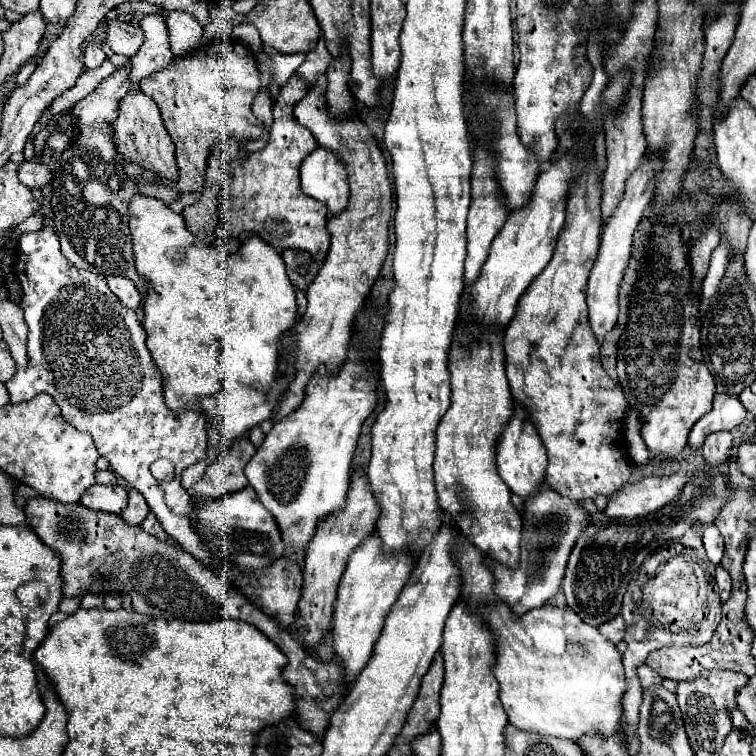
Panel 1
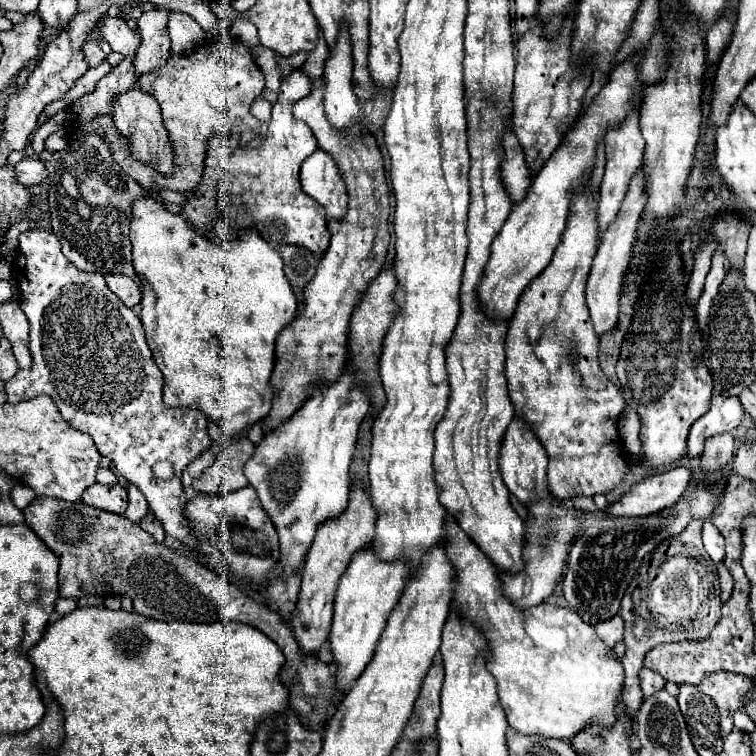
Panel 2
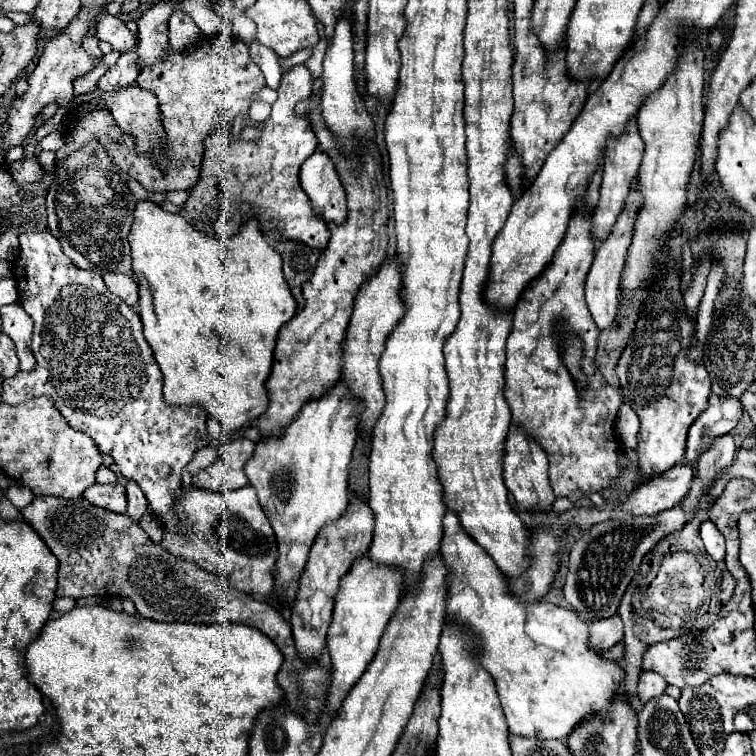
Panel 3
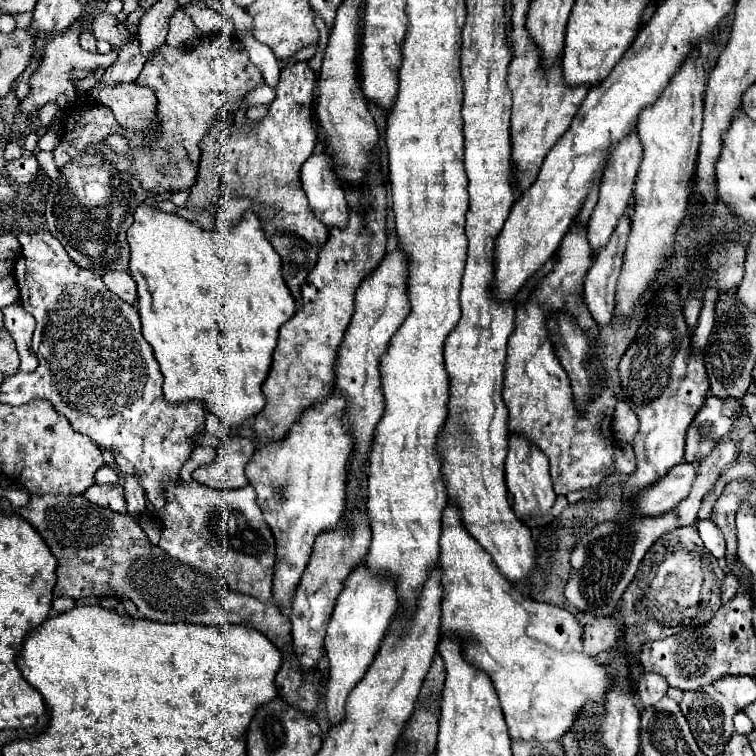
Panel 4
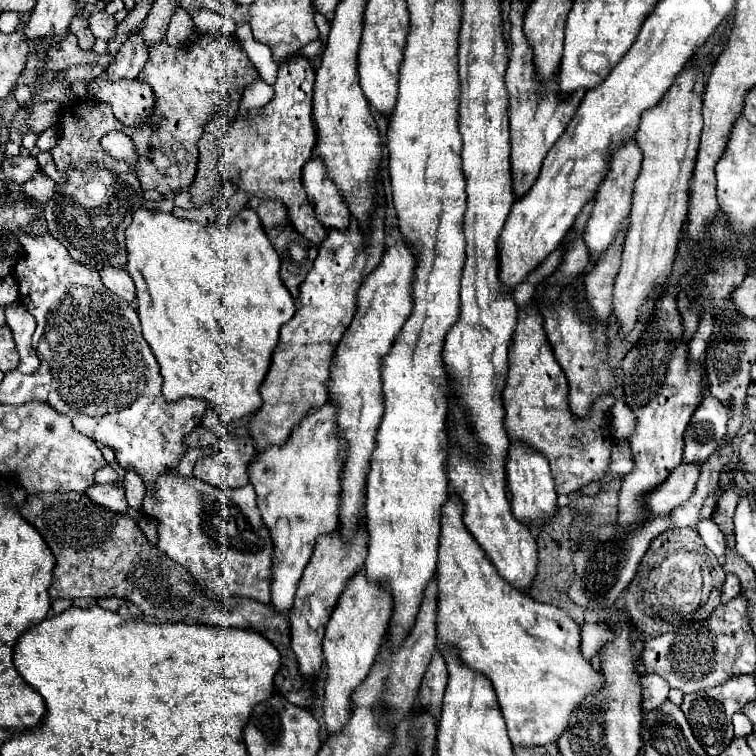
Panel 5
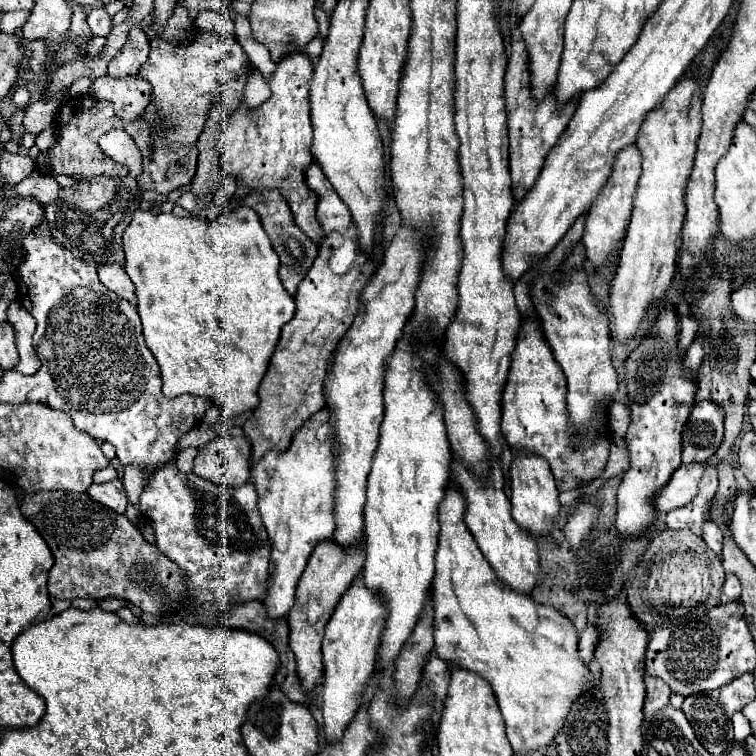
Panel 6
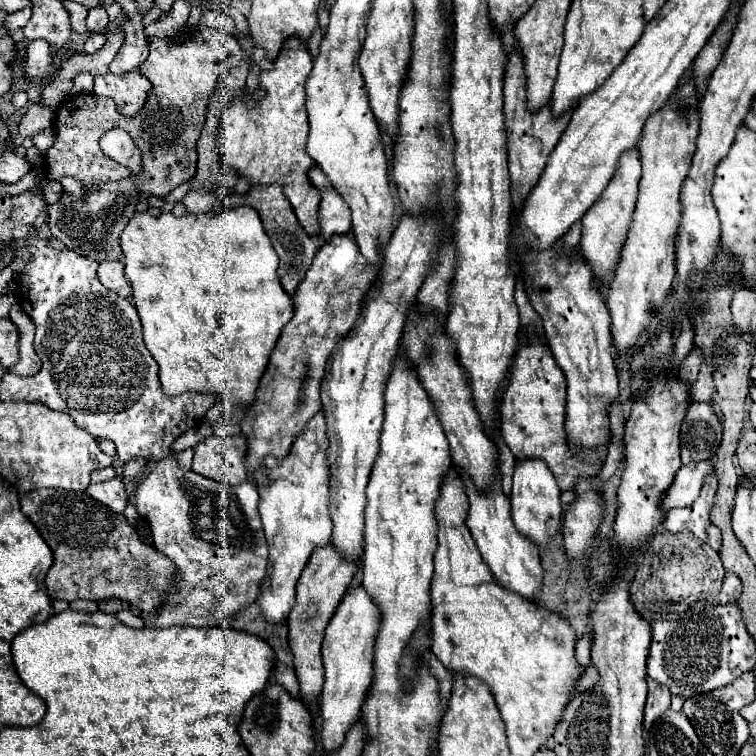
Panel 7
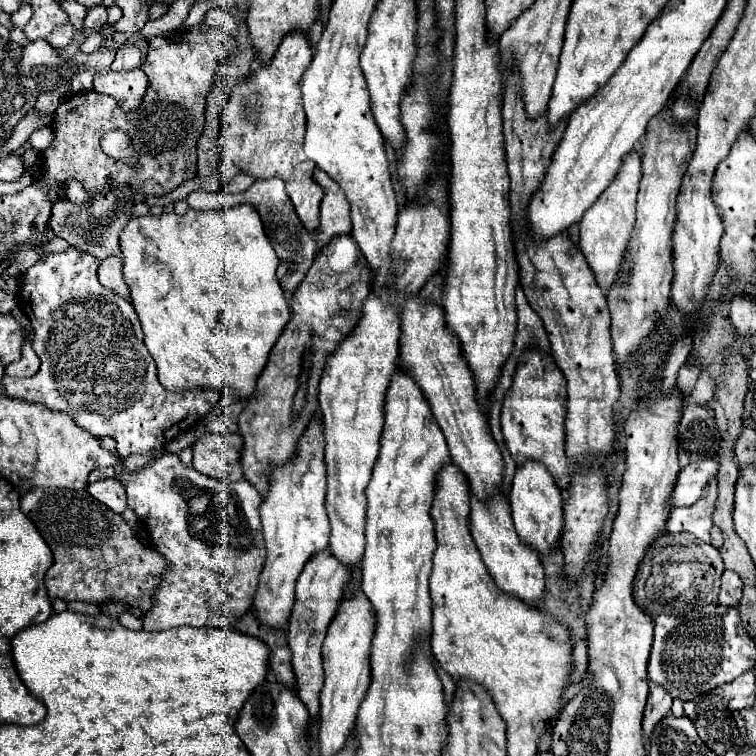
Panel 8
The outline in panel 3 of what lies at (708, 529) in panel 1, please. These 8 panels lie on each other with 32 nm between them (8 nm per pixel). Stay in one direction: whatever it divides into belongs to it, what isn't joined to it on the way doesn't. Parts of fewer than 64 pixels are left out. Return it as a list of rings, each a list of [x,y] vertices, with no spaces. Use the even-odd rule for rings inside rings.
[[[709,519],[706,520],[706,522],[702,522],[702,526],[700,526],[700,536],[702,536],[702,540],[704,540],[706,552],[708,552],[716,562],[724,560],[724,536],[720,534],[720,530],[716,530],[716,526],[714,526]]]

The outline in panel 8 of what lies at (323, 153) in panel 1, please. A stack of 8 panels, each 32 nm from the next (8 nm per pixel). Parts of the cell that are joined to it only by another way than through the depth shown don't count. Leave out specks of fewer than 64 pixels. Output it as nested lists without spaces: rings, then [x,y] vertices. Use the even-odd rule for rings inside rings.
[[[320,168],[314,170],[314,178],[324,188],[324,198],[320,204],[320,226],[314,236],[320,240],[320,246],[326,246],[336,234],[350,234],[350,206],[340,186],[336,186],[336,182],[332,182]]]

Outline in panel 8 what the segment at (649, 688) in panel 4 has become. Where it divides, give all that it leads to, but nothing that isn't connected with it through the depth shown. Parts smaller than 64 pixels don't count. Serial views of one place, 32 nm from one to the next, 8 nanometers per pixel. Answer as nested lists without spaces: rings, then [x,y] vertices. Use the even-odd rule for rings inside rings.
[[[650,682],[648,704],[646,704],[646,710],[644,710],[644,720],[642,720],[646,736],[650,736],[656,722],[660,722],[660,718],[664,718],[664,714],[670,712],[670,704],[672,704],[672,696],[660,684]]]

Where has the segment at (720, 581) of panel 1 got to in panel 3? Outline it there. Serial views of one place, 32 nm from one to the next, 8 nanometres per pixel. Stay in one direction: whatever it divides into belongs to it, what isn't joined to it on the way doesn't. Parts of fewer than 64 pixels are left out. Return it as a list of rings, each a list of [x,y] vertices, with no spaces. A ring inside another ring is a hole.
[[[720,562],[718,564],[718,568],[722,570],[722,584],[720,584],[720,598],[722,598],[722,604],[726,604],[730,598],[732,598],[732,594],[734,594],[734,586],[736,586],[736,580],[732,578],[732,574],[726,570],[726,566],[724,566],[724,562]]]

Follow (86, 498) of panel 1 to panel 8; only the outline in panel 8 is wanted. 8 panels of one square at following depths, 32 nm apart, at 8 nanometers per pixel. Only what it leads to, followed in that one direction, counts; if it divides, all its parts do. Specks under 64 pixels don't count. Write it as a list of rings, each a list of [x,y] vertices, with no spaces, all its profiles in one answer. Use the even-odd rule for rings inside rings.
[[[116,478],[94,482],[88,486],[88,492],[92,494],[92,498],[106,504],[116,514],[122,514],[128,506],[126,504],[126,490],[124,490],[124,486],[120,486],[120,482]]]

